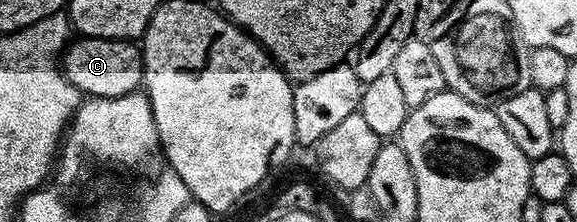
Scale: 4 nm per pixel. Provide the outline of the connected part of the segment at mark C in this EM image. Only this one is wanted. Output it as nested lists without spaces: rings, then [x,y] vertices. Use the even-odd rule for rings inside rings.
[[[78,36],[63,54],[63,72],[86,98],[122,97],[136,93],[145,80],[145,58],[133,41]]]

